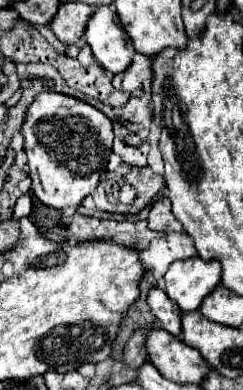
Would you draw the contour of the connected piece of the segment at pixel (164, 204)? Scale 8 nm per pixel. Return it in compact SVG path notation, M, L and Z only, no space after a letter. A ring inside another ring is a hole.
M160 197L160 199L152 205L150 215L148 215L148 227L150 227L152 231L162 231L162 233L168 233L168 231L180 233L180 231L182 231L182 225L176 221L176 217L172 217L170 199L168 199L168 197Z

